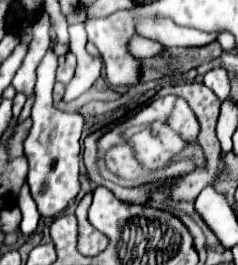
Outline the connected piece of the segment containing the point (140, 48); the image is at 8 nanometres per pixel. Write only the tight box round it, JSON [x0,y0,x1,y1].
[129,36,164,58]

